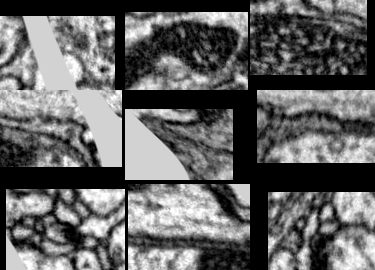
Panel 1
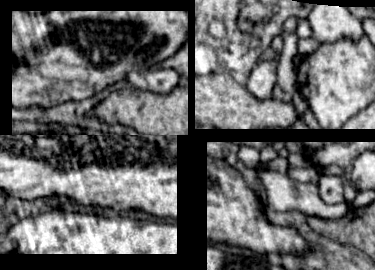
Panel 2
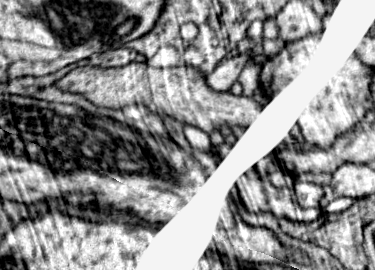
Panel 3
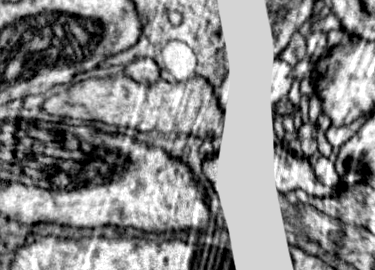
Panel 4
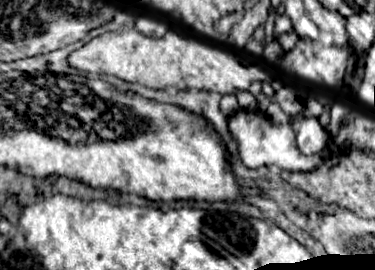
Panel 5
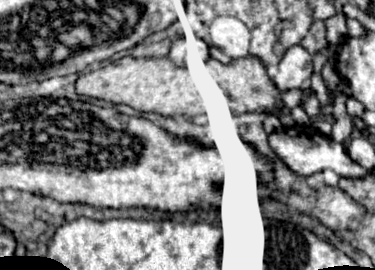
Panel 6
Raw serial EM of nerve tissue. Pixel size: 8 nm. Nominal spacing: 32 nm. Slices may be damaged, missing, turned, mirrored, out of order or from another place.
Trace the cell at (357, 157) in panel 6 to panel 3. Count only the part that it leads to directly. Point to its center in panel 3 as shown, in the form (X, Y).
(308, 195)

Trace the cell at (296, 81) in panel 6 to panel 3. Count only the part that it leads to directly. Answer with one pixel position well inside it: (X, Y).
(226, 74)

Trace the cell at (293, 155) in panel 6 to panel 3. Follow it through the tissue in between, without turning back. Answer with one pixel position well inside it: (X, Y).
(256, 194)

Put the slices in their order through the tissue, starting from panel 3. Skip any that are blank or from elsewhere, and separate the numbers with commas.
3, 2, 1, 5, 4, 6

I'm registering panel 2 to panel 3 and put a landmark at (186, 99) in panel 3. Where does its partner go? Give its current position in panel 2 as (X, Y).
(232, 108)

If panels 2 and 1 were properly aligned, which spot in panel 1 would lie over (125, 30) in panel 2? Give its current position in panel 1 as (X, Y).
(220, 35)

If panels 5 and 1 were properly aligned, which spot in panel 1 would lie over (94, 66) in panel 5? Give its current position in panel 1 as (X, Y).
(329, 7)

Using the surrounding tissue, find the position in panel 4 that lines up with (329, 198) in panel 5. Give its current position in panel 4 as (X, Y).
(360, 223)

